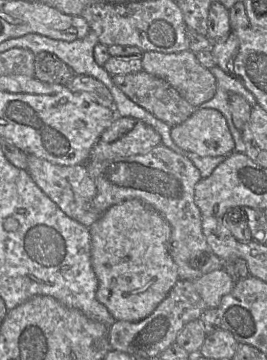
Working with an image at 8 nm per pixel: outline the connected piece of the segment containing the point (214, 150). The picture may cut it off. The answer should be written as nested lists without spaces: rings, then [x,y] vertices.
[[[214,108],[197,109],[187,120],[171,127],[170,135],[177,146],[200,157],[236,152],[226,118]]]

